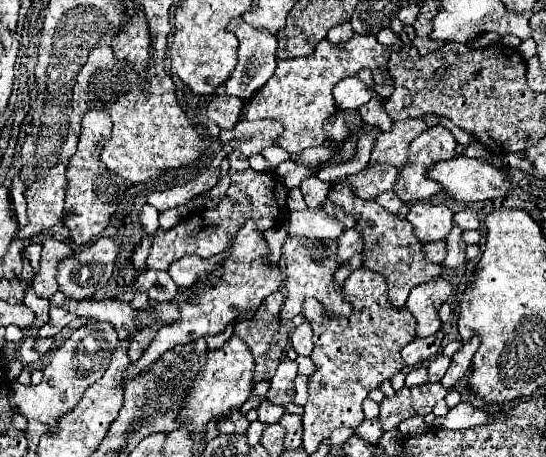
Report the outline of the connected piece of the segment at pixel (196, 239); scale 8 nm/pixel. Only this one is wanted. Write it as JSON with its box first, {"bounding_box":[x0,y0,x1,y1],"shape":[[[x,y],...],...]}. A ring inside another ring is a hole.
{"bounding_box":[146,151,288,271],"shape":[[[232,151],[228,155],[228,163],[230,163],[230,187],[224,199],[214,209],[192,213],[172,229],[158,227],[156,233],[150,237],[150,251],[146,259],[148,269],[166,271],[170,263],[180,259],[182,255],[198,255],[204,259],[218,255],[222,249],[226,249],[230,237],[234,237],[234,233],[248,219],[254,221],[260,233],[272,227],[280,227],[284,223],[288,215],[288,205],[286,205],[288,187],[282,183],[282,179],[272,171],[254,171],[248,165],[248,159],[242,157],[242,153],[238,151]]]}

